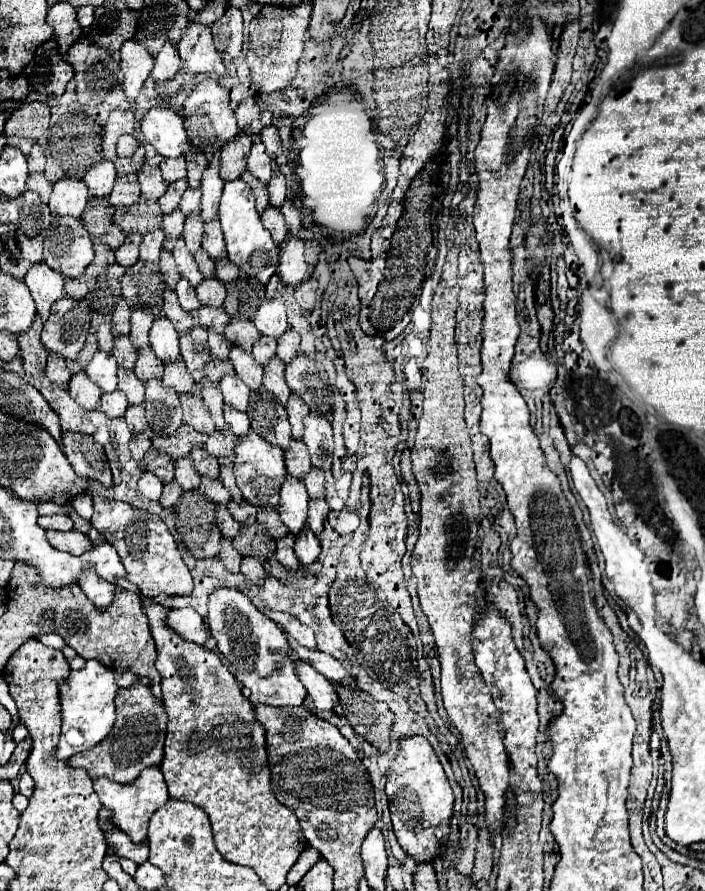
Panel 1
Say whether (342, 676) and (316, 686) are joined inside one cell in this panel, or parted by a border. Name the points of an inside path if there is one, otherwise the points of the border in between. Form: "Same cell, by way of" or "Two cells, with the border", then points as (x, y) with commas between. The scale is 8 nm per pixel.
Two cells, with the border (292, 652), (297, 654), (298, 658), (310, 663), (310, 666), (313, 666), (319, 673), (327, 677), (331, 683), (336, 684)

